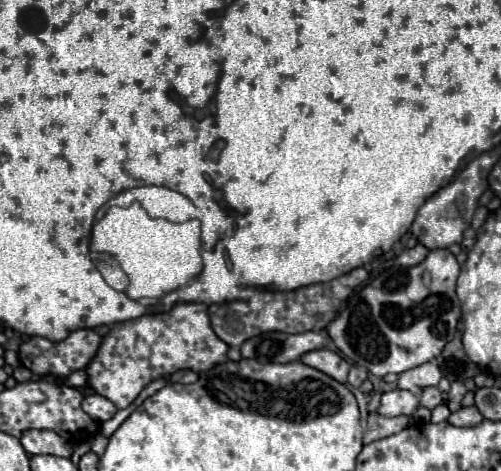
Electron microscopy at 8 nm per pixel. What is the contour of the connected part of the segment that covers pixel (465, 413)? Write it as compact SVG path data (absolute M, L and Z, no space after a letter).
M461 407L459 411L451 413L447 421L455 427L473 427L483 421L483 415L475 407Z

